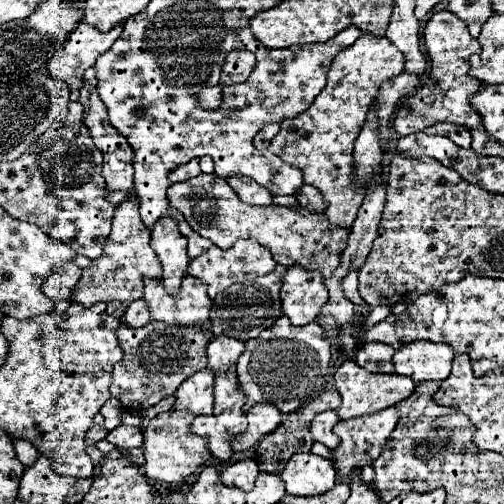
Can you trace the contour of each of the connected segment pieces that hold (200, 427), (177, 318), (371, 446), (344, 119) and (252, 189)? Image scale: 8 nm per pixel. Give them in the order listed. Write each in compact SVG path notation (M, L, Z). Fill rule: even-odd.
M225 335L215 337L207 345L207 367L215 373L215 407L213 407L213 413L211 415L196 416L190 427L192 433L209 439L207 449L221 463L227 463L231 459L231 455L233 455L231 439L247 429L247 417L243 413L245 395L239 391L237 373L235 373L235 365L237 365L239 355L243 353L243 349L245 349L245 345L241 341L231 339L231 337L225 337Z
M189 273L183 277L183 285L177 295L169 295L159 279L147 277L145 301L149 305L151 319L167 325L205 325L209 321L211 299L207 297L207 287Z
M395 407L383 409L381 413L375 413L375 415L363 415L363 417L355 417L349 421L339 421L333 429L335 435L341 439L337 449L333 451L333 465L337 469L337 475L351 477L353 471L365 467L365 465L371 465L383 453L385 443L387 443L391 431L395 429L397 421L399 421L399 411Z
M361 35L351 47L343 49L331 65L327 85L319 97L295 119L281 123L281 131L271 141L269 149L285 163L291 163L303 173L306 184L317 187L327 199L327 217L335 225L349 225L357 217L357 209L365 201L365 195L351 185L353 169L353 143L367 119L371 105L375 103L377 91L383 81L397 77L405 67L403 53L391 45L391 41Z
M237 175L225 181L231 185L231 189L239 195L241 201L251 205L271 205L273 195L267 189L263 189L263 185L257 185L257 181L251 181L251 177Z

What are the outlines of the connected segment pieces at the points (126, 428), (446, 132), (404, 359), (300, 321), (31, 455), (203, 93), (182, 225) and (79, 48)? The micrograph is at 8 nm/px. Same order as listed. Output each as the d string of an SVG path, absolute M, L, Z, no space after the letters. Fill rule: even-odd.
M119 425L117 429L113 429L107 435L107 441L113 443L117 449L133 449L133 447L141 447L143 445L143 431L137 425Z
M451 123L433 125L431 129L425 129L425 133L427 135L443 135L443 137L449 137L455 145L459 145L463 149L469 149L469 145L471 145L469 129L463 127L463 125L451 125Z
M415 341L405 345L393 355L397 375L407 375L415 383L443 381L451 373L451 361L455 351L443 343Z
M301 265L287 269L279 295L283 313L297 327L315 321L329 299L323 275L319 271L307 271Z
M15 439L15 441L13 441L13 445L15 445L15 451L17 451L17 459L19 459L25 467L35 465L35 461L39 459L39 453L37 453L37 449L35 449L29 441Z
M221 85L217 87L203 87L199 89L197 97L199 97L199 105L203 109L217 109L221 105L221 99L223 99L223 93L221 93Z
M169 209L169 213L171 215L175 215L177 219L179 219L179 231L187 237L187 241L189 241L189 259L195 259L195 257L199 257L203 251L207 251L213 243L211 241L207 241L207 239L201 239L189 225L187 225L187 221L183 221L183 217L175 211L175 209Z
M79 23L79 27L71 33L67 45L51 59L49 73L55 81L63 81L71 91L81 89L83 73L95 59L105 53L119 37L121 25L111 29L109 33L101 33L87 23Z

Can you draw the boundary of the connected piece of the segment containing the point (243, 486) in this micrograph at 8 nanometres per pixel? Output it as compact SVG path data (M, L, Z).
M243 459L233 465L227 465L221 473L221 481L227 487L239 487L241 491L251 491L255 485L255 477L259 473L259 467L253 459Z

